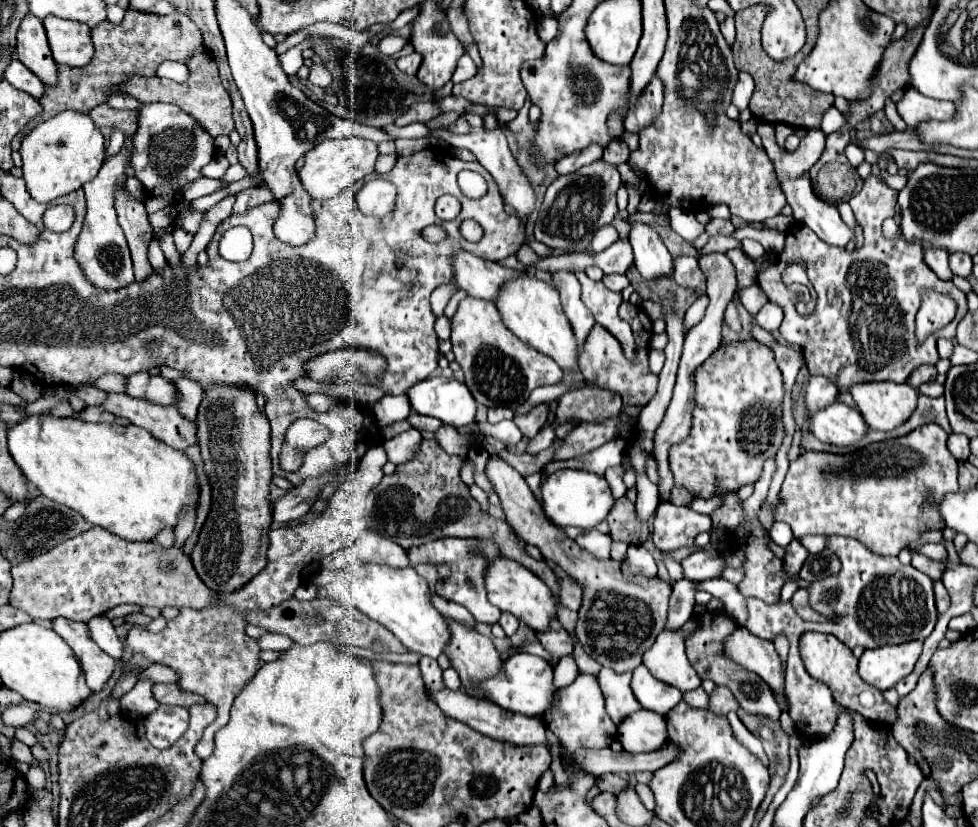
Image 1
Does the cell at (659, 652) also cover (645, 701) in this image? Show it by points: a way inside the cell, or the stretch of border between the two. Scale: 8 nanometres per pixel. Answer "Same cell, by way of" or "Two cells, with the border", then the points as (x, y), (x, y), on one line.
Two cells, with the border (642, 664), (652, 672), (652, 675), (656, 676), (656, 679), (669, 683), (672, 687), (677, 687), (685, 696)

